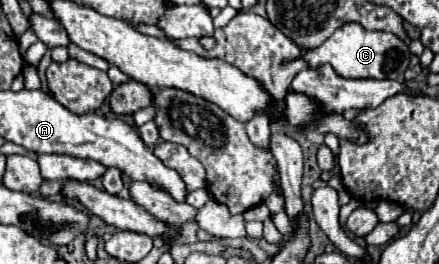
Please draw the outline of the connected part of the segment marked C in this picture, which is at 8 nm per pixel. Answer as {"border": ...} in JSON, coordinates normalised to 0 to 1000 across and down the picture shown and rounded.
{"border":[[[790,83],[759,121],[727,182],[690,197],[690,227],[704,258],[727,258],[754,242],[759,265],[781,295],[900,295],[913,303],[923,258],[932,250],[932,182],[927,167],[886,121],[841,121],[813,83]]]}

